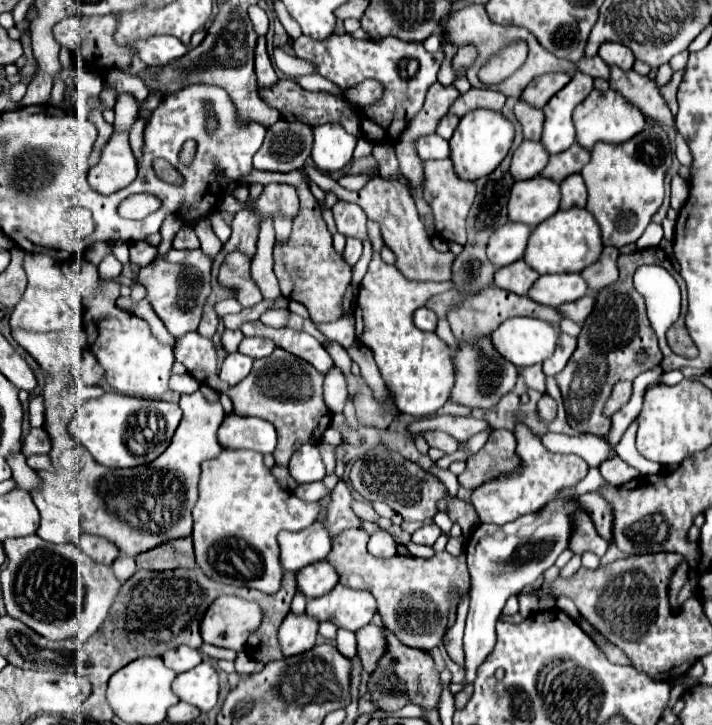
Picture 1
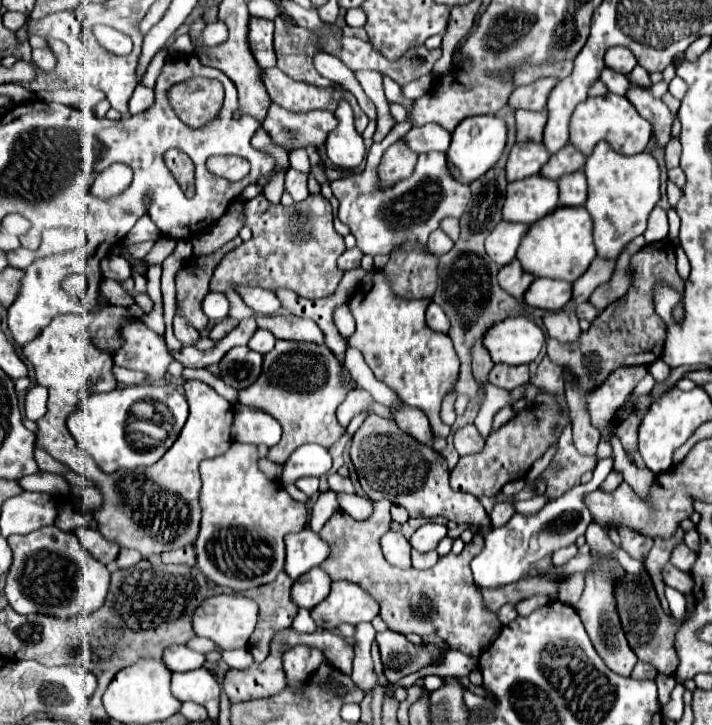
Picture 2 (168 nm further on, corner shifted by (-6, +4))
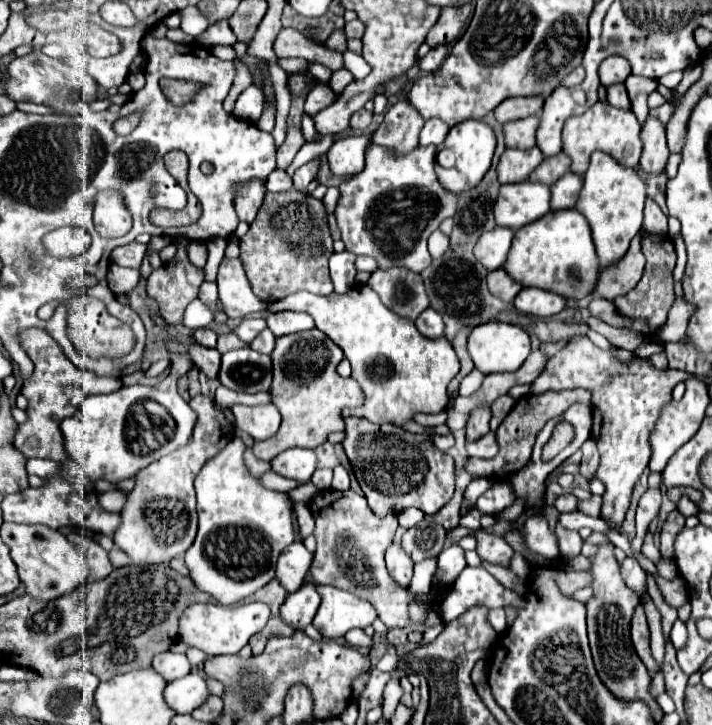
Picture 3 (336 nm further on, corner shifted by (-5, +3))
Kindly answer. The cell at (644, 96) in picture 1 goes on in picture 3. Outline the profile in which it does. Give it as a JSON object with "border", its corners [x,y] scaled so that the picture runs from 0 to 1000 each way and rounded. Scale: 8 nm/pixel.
{"border":[[[910,161],[907,172],[902,175],[902,217],[899,217],[899,233],[904,239],[933,239],[935,222],[938,222],[938,203],[935,203],[935,186],[933,186],[933,172]]]}

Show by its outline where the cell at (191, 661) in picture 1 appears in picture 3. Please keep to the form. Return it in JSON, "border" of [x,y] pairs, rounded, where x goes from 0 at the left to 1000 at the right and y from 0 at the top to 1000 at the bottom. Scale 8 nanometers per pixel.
{"border":[[[233,898],[233,901],[225,901],[213,909],[213,923],[219,928],[225,928],[233,939],[244,939],[244,937],[253,937],[253,934],[264,931],[270,920],[267,920],[261,903]]]}

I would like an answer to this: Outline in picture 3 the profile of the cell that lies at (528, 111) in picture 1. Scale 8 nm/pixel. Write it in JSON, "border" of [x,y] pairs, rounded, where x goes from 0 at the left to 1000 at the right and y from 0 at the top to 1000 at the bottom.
{"border":[[[739,161],[730,167],[711,170],[708,172],[711,203],[747,206],[753,200],[753,175],[756,175],[756,161]]]}

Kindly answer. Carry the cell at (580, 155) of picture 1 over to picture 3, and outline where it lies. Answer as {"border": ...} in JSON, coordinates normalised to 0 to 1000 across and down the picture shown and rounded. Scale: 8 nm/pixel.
{"border":[[[784,211],[778,217],[767,217],[756,233],[744,241],[744,250],[756,250],[764,255],[778,255],[795,236],[801,233],[801,217],[795,211]]]}

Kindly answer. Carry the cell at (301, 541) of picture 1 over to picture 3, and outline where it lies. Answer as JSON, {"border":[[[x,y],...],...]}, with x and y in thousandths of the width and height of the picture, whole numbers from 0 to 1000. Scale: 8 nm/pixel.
{"border":[[[416,743],[393,766],[388,779],[388,799],[404,818],[413,818],[416,812],[421,812],[435,777],[438,777],[438,763],[433,763],[433,757],[421,743]]]}

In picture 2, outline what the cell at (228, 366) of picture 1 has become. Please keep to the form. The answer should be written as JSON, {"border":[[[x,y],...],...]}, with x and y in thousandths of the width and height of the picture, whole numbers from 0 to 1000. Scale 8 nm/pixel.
{"border":[[[336,477],[319,486],[319,491],[313,491],[313,497],[308,499],[308,510],[310,510],[308,519],[316,524],[316,530],[327,532],[330,538],[338,538],[361,524],[367,513],[367,502],[369,502],[367,488],[355,486],[347,477]]]}

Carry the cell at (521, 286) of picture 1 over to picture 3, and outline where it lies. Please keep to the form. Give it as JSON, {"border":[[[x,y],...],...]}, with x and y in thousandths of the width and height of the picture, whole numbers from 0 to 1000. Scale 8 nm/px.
{"border":[[[697,371],[697,374],[688,374],[683,379],[683,388],[685,388],[685,399],[694,410],[699,410],[702,415],[708,418],[719,418],[722,410],[730,404],[733,393],[725,390],[722,385],[713,382],[713,377],[708,377],[708,371]]]}

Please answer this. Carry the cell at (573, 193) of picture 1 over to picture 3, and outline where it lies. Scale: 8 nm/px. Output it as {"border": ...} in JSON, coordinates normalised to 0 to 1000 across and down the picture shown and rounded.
{"border":[[[795,239],[787,244],[775,258],[775,272],[772,272],[772,288],[787,291],[787,288],[803,288],[812,277],[812,266],[817,261],[817,247],[809,239]]]}

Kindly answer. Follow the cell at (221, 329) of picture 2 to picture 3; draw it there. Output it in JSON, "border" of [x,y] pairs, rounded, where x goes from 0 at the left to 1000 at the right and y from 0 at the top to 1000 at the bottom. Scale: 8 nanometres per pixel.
{"border":[[[298,454],[272,457],[272,459],[270,459],[270,468],[272,468],[278,476],[289,476],[292,481],[301,481],[301,479],[303,479],[303,459],[301,459]]]}

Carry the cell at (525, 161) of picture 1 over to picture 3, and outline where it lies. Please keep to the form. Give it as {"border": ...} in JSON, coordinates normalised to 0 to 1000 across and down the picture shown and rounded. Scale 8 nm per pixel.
{"border":[[[756,203],[747,206],[711,206],[702,217],[702,225],[697,230],[702,255],[708,252],[728,252],[739,250],[742,241],[761,225],[764,214]]]}

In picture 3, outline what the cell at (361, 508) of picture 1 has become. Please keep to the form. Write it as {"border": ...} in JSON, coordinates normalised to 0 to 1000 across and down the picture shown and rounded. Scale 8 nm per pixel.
{"border":[[[444,647],[438,655],[438,666],[449,674],[461,674],[466,663],[466,647]]]}

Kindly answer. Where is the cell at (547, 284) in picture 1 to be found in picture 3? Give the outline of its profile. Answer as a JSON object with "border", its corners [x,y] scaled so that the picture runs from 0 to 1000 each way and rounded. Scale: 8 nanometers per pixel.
{"border":[[[739,396],[728,404],[728,410],[722,412],[722,423],[736,432],[736,434],[747,434],[747,437],[775,437],[784,434],[792,426],[795,415],[789,410],[784,410],[781,404],[764,401],[764,399],[750,399],[750,396]]]}

